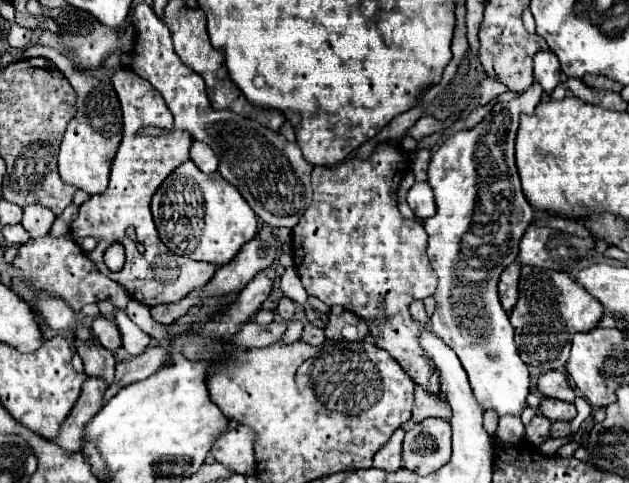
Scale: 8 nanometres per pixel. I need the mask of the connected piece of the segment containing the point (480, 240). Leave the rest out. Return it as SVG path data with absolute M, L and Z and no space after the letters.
M532 84L514 100L498 102L496 112L488 112L486 118L482 118L482 122L478 122L474 128L460 130L448 136L448 140L436 152L432 152L426 180L434 190L436 200L436 214L424 220L424 230L428 232L428 260L438 278L438 286L434 292L436 310L430 318L430 326L460 358L480 408L484 412L494 410L498 416L510 414L516 418L526 406L526 396L530 394L530 376L516 350L514 330L504 308L500 306L496 284L502 270L508 264L516 262L518 242L534 216L532 206L528 204L520 188L520 178L514 164L514 138L520 114L532 114L536 104L542 100L542 94L544 90Z

